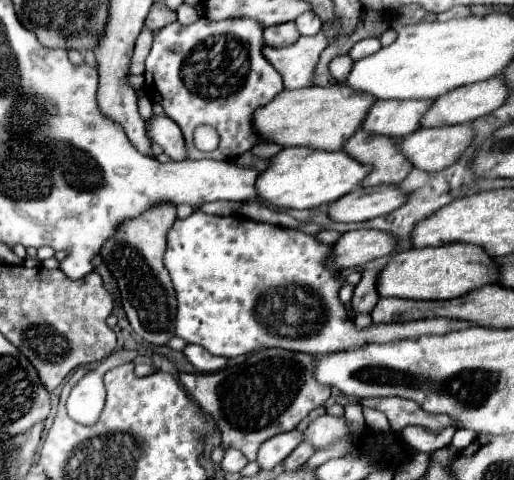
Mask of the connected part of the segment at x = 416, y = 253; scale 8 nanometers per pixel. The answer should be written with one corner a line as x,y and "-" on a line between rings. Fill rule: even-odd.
444,245
406,249
390,255
386,267
380,271
376,291
380,297
400,299
454,299
470,293
482,285
494,281
494,269
490,269
492,257
474,245

